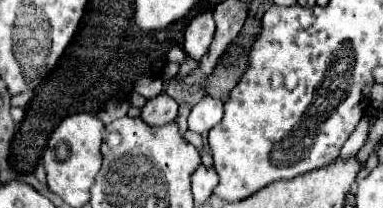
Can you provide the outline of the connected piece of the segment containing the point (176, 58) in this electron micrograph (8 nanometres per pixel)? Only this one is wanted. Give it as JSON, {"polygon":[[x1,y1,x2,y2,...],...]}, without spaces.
{"polygon":[[173,45,170,47,166,59,168,62,176,63,178,66,180,66,186,61,187,54,181,46]]}

